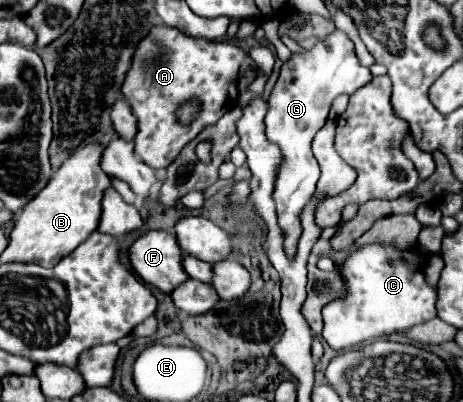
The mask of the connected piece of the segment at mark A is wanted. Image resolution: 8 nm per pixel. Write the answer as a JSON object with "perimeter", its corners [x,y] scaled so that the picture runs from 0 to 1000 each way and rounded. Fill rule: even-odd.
{"perimeter":[[[333,65],[324,85],[294,109],[285,159],[263,209],[268,244],[281,254],[285,284],[298,299],[298,328],[289,338],[294,388],[324,418],[359,418],[410,348],[445,313],[467,308],[505,264],[510,189],[527,149],[531,129],[501,100],[415,95],[371,65]],[[415,239],[441,254],[436,308],[389,313],[376,299],[376,274]]]}

